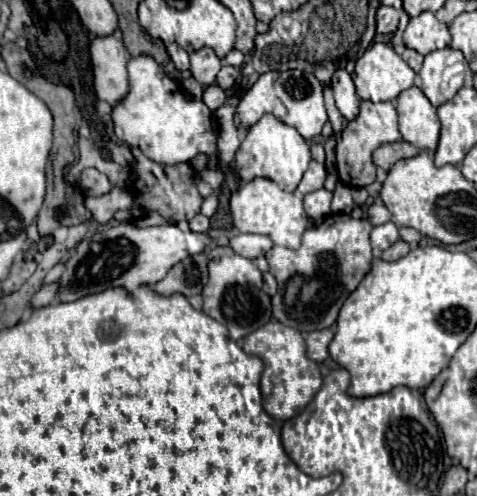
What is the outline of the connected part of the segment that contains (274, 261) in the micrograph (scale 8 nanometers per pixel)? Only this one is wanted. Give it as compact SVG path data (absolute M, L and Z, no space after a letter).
M332 213L320 225L304 231L300 249L290 251L274 245L266 255L270 273L278 281L278 293L272 297L274 319L300 333L330 329L338 321L344 301L354 293L372 267L374 255L370 231L372 225L368 219L352 219L344 213Z

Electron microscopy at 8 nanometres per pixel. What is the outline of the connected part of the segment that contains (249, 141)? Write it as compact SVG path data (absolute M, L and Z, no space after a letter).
M264 115L244 137L236 151L236 171L242 181L252 181L256 177L268 177L276 181L284 191L296 191L298 183L302 181L304 171L308 169L310 145L308 141L294 129L280 123L272 115Z

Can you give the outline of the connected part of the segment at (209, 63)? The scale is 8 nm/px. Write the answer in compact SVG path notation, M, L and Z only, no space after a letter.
M204 49L204 51L194 51L190 55L190 73L204 87L216 83L216 75L220 67L222 67L222 61L214 55L214 51Z

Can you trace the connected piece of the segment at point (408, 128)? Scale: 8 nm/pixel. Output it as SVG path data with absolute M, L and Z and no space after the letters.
M410 87L398 95L398 123L402 139L420 151L434 153L440 137L440 119L436 107L430 105L418 87Z

